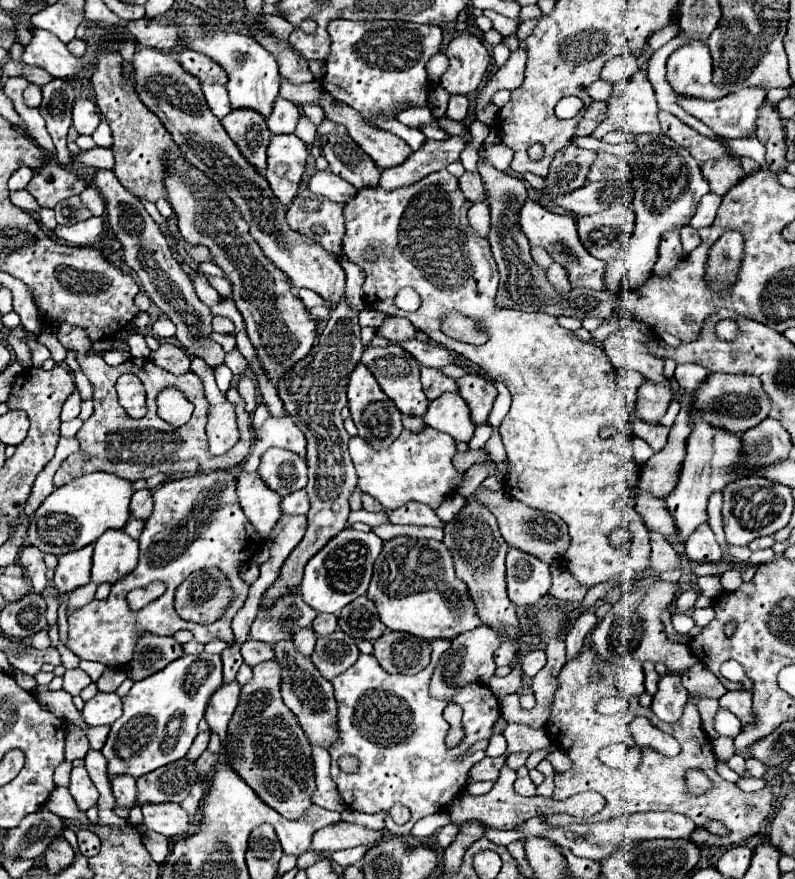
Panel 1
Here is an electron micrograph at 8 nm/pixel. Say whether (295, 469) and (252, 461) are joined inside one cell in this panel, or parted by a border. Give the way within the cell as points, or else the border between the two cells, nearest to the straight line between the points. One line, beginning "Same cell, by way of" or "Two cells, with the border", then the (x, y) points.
Two cells, with the border (257, 471), (262, 454), (271, 447), (283, 448), (305, 458)

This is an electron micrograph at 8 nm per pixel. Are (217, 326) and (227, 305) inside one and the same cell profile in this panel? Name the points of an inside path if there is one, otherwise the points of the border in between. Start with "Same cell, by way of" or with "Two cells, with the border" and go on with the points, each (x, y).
Two cells, with the border (213, 317), (223, 316), (229, 318), (234, 323), (234, 331), (229, 334)

